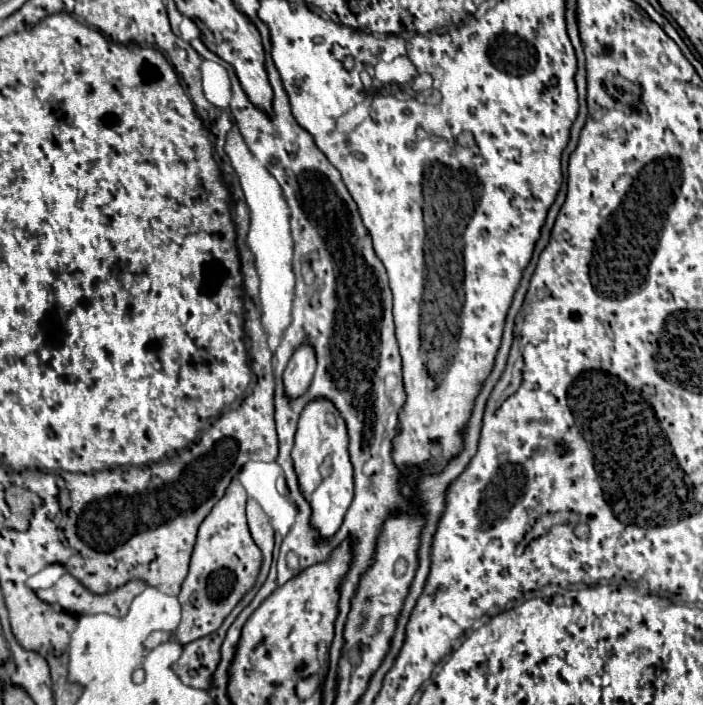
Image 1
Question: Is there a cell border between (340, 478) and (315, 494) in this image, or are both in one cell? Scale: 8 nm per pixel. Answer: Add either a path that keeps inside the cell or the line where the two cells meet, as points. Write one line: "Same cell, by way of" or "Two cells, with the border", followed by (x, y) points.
Same cell, by way of (327, 485)

